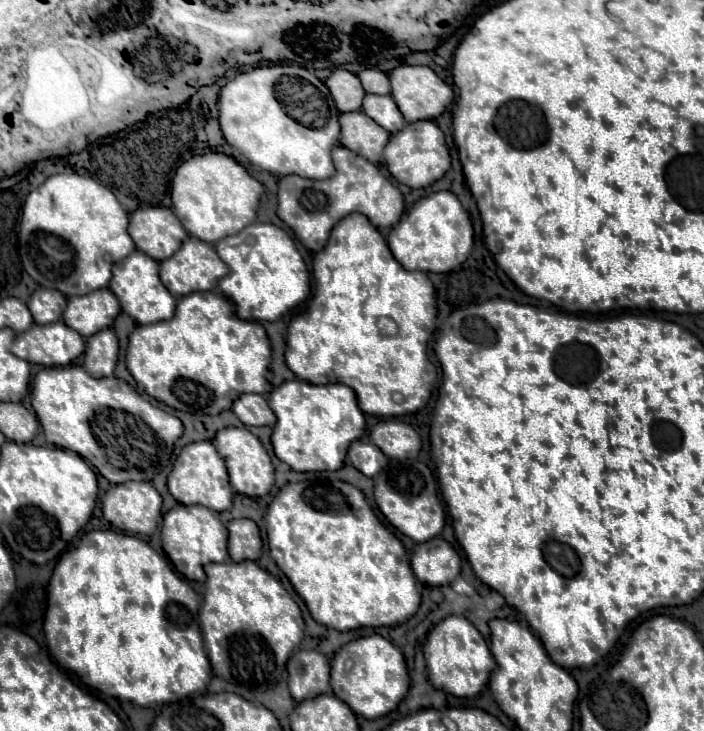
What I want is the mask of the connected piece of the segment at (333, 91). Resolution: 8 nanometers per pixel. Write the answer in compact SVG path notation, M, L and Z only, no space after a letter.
M336 69L332 75L326 79L326 87L330 89L330 95L338 107L338 111L358 111L364 99L364 89L360 85L360 79L346 71L346 69Z

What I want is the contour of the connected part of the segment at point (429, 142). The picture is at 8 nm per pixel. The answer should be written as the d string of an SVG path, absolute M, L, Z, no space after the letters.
M434 121L408 123L404 129L400 129L400 133L394 133L384 147L384 159L390 175L414 189L438 181L450 169L450 153L446 147L446 139Z

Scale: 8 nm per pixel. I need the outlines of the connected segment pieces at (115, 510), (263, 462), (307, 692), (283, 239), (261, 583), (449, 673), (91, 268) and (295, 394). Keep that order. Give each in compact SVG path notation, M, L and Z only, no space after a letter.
M148 481L110 485L102 499L104 519L126 533L150 535L162 515L162 497Z
M226 427L226 429L216 433L212 443L216 445L218 453L222 455L224 463L228 467L230 485L238 493L244 493L244 495L250 495L250 497L262 497L270 491L270 487L274 485L274 467L272 467L272 461L266 453L264 445L260 443L260 439L256 435L252 435L248 429Z
M302 649L288 661L288 687L296 701L330 693L330 661L324 653Z
M252 223L240 233L216 243L216 253L228 265L228 275L218 287L236 305L240 319L276 321L290 309L306 301L310 293L310 275L302 255L290 235L272 223Z
M256 561L212 563L206 565L204 571L208 577L204 603L200 607L200 629L204 637L204 649L210 659L214 675L252 691L266 691L268 687L274 687L282 677L286 661L292 655L294 647L302 641L304 619L300 615L298 605L280 585L280 581L272 577L266 569L262 569Z
M446 617L426 637L424 643L426 671L434 687L444 689L456 697L474 697L488 683L488 675L494 669L494 657L480 635L480 631L464 617Z
M76 173L52 175L26 197L20 225L20 259L42 287L54 287L64 295L102 289L108 287L112 277L112 263L136 249L126 227L128 213L108 187Z
M298 379L284 381L270 393L270 405L278 419L272 433L274 453L294 471L340 469L350 443L364 433L364 413L358 407L356 393L342 383L312 385Z

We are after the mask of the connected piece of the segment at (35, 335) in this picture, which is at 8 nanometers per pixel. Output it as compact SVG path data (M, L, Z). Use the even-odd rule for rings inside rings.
M64 321L48 325L32 325L28 333L20 333L12 345L12 353L36 365L70 365L84 351L80 333L64 325Z

